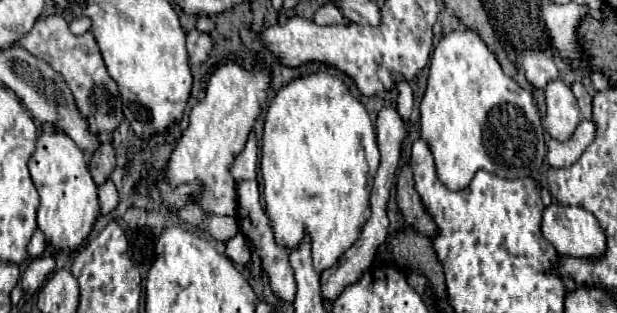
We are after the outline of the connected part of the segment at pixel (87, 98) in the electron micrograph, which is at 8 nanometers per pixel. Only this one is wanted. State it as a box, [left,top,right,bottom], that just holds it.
[18,16,122,136]

